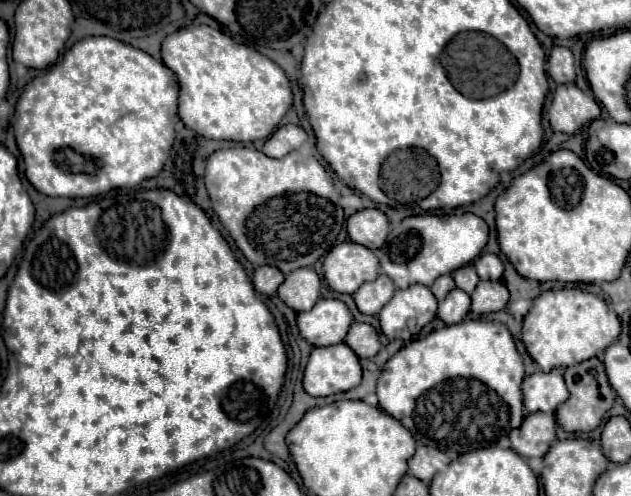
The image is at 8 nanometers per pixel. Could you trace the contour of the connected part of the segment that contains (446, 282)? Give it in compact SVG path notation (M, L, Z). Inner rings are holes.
M442 275L440 279L436 279L436 283L434 283L430 289L432 289L434 297L436 297L438 301L442 301L442 299L448 295L448 291L454 289L454 279L452 279L452 275Z

